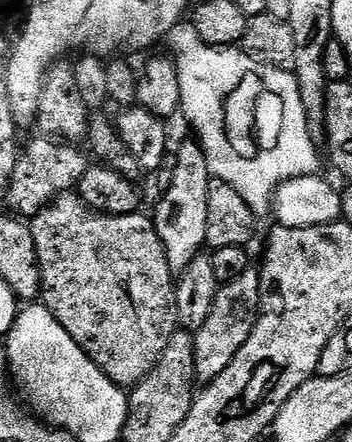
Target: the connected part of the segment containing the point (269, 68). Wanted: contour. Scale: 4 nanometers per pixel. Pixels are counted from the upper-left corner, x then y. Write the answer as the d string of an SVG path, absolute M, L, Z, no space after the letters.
M183 21L170 30L169 43L169 54L178 66L182 111L198 134L195 136L208 157L211 176L232 185L232 189L236 189L236 193L240 193L240 197L248 201L248 209L252 209L255 217L262 217L268 211L283 183L305 175L319 174L319 148L310 136L304 101L300 99L298 77L293 70L256 61L241 49L208 45L200 37L200 33L196 33L193 22L190 21Z

